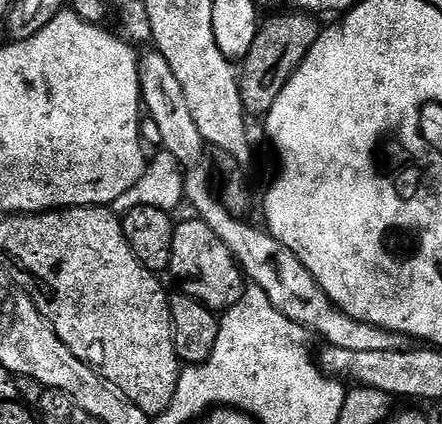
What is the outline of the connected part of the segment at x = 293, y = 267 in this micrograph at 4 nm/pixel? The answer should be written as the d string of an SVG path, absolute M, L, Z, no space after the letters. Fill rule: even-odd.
M158 50L143 52L139 58L139 96L146 115L157 122L158 129L163 137L162 147L176 159L183 173L183 194L186 203L191 203L191 208L196 217L207 223L209 230L229 246L243 270L243 275L254 287L265 290L265 298L273 302L273 306L285 318L297 322L308 333L320 336L330 347L349 350L353 354L362 352L411 352L417 347L416 341L405 333L395 333L381 326L361 322L349 314L342 312L337 305L321 290L321 286L313 278L313 274L289 250L289 246L272 236L262 227L254 228L251 224L243 224L240 217L234 216L223 205L220 193L211 189L211 168L207 165L207 140L197 128L193 120L193 110L189 110L189 102L185 98L185 90L181 90L181 82L177 82L177 74L169 66L165 54Z

